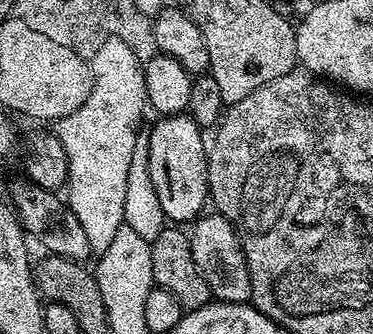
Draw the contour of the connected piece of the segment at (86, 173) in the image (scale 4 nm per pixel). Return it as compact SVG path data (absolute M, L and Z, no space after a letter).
M125 37L109 44L103 41L89 64L94 77L92 92L76 112L57 119L56 133L68 156L64 201L76 220L80 220L91 251L101 252L112 244L116 232L120 232L124 224L128 168L136 136L143 125L142 113L147 113L148 103L143 59L138 59Z

